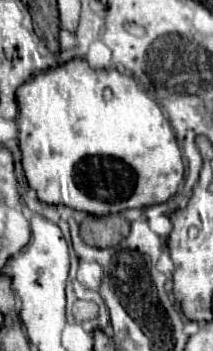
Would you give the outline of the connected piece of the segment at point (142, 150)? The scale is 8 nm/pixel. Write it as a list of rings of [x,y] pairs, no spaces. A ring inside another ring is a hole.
[[[70,60],[52,72],[38,74],[30,82],[22,84],[18,88],[18,105],[22,166],[30,188],[36,190],[42,202],[104,216],[126,208],[160,204],[176,194],[184,176],[184,164],[174,130],[160,106],[138,88],[138,82],[130,74],[120,74],[116,70],[92,70],[86,60]],[[104,88],[112,90],[112,100],[102,98]]]

